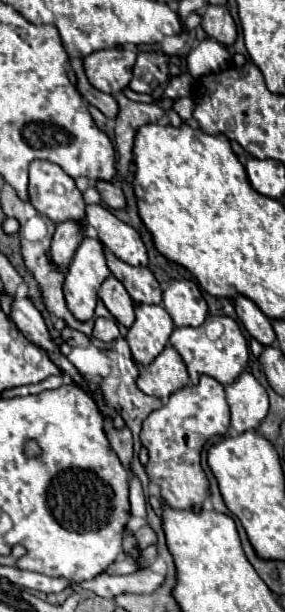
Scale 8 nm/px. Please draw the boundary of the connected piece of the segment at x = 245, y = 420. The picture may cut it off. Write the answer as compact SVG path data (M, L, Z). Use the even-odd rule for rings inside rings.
M241 373L239 379L225 389L231 407L231 427L235 433L253 431L261 425L269 411L269 399L261 383L251 373Z

